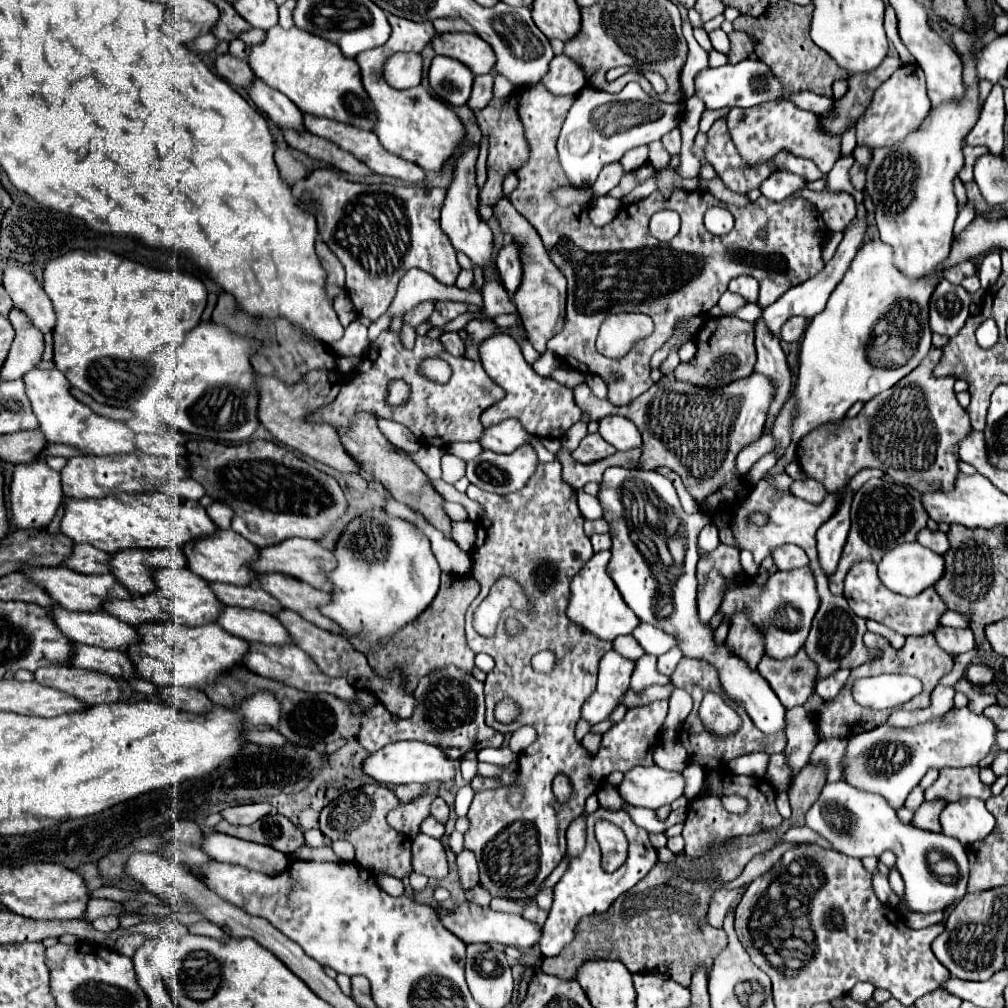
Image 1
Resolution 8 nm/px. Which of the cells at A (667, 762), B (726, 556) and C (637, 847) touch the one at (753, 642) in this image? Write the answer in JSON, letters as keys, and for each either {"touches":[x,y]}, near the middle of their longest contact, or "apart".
{"A":"apart","B":{"touches":[753,622]},"C":"apart"}

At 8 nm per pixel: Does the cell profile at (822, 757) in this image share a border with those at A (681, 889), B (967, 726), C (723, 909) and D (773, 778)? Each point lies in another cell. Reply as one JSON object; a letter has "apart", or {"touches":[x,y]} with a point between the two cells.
{"A":{"touches":[821,766]},"B":{"touches":[842,758]},"C":"apart","D":"apart"}

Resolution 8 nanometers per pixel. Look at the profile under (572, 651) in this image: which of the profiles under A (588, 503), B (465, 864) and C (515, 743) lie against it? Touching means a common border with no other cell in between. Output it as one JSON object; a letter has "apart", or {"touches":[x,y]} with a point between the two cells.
{"A":{"touches":[578,506]},"B":{"touches":[477,863]},"C":{"touches":[531,728]}}

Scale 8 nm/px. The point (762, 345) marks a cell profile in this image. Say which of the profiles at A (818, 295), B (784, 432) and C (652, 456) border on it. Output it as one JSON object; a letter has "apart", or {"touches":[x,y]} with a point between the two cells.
{"A":{"touches":[767,329]},"B":{"touches":[779,411]},"C":{"touches":[771,399]}}

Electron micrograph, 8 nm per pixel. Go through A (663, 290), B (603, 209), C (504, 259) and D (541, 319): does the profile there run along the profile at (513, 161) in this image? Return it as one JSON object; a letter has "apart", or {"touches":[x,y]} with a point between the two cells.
{"A":{"touches":[523,132]},"B":"apart","C":"apart","D":{"touches":[498,201]}}

